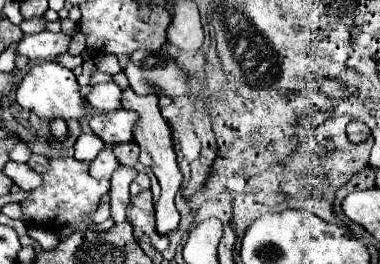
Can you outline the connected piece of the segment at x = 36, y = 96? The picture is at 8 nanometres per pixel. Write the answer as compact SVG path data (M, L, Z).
M50 60L32 62L28 74L24 76L24 80L20 82L20 86L16 90L16 100L22 108L32 110L42 120L54 120L54 118L80 120L80 118L88 116L86 102L80 96L80 88L78 88L78 82L74 78L72 70L60 66L58 62L50 62Z

